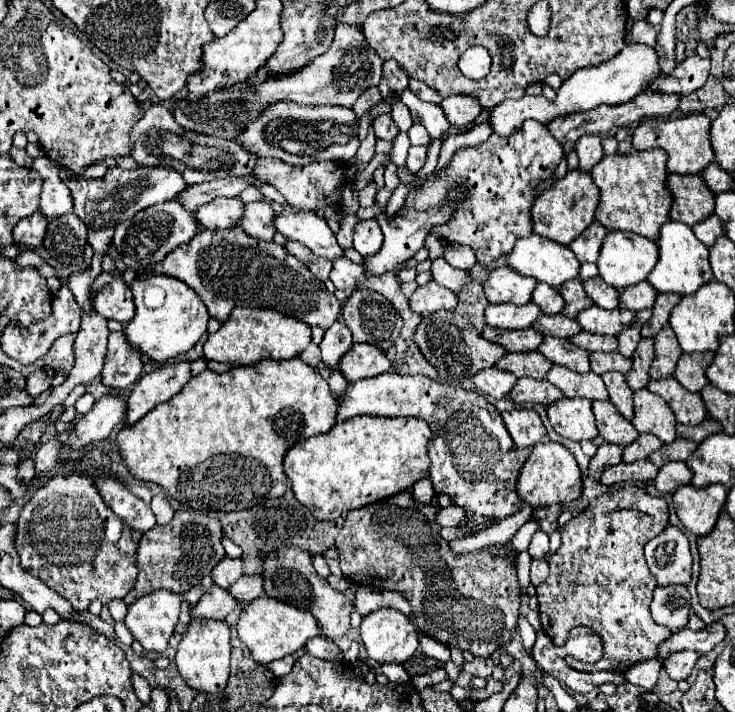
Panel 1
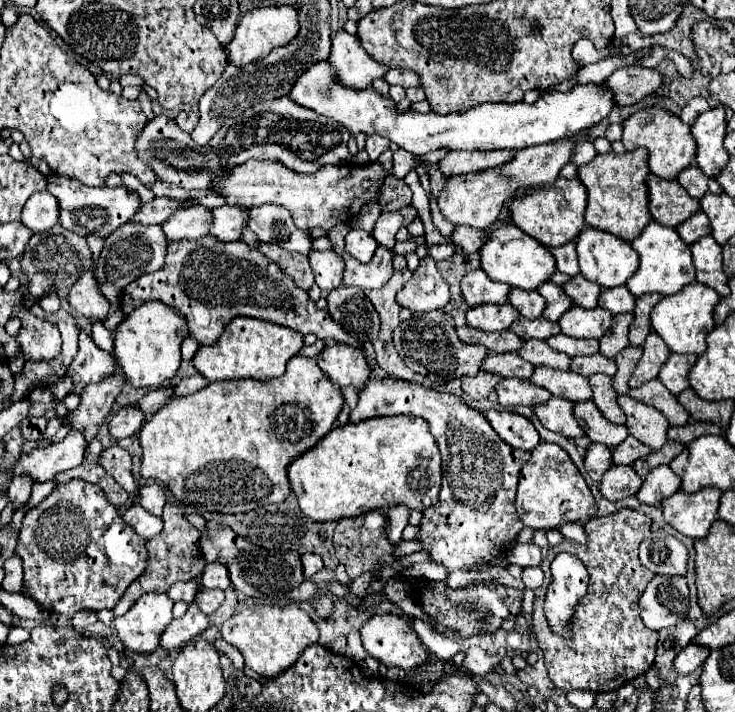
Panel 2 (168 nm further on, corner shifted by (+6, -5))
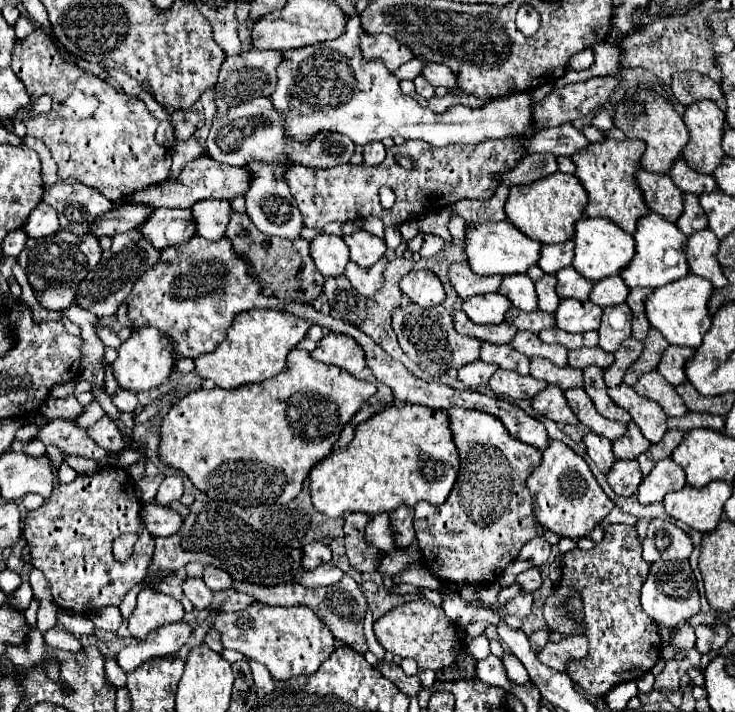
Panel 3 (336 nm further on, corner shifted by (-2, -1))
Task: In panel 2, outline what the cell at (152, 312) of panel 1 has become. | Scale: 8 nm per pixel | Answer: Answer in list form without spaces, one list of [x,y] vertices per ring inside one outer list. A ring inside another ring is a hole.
[[[147,301],[125,317],[115,329],[115,359],[123,369],[123,375],[133,387],[161,387],[165,379],[171,379],[181,363],[181,343],[187,337],[187,321],[179,313],[171,311],[165,303]]]

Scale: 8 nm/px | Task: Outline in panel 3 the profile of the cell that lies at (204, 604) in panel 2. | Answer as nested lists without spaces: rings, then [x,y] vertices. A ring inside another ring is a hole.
[[[187,577],[183,581],[183,593],[197,609],[209,609],[209,603],[213,599],[213,591],[199,577]]]

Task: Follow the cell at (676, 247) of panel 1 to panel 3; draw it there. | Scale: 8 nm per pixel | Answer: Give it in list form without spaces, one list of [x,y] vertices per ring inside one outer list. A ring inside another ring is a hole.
[[[649,211],[637,221],[637,229],[633,237],[635,237],[635,259],[631,259],[631,263],[623,271],[619,271],[619,277],[627,283],[629,289],[633,287],[657,289],[689,273],[685,251],[683,251],[687,245],[687,237],[675,227],[675,223],[669,223],[659,213]]]

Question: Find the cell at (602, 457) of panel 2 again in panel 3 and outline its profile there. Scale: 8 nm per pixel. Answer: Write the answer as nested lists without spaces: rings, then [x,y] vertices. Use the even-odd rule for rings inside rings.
[[[587,433],[583,437],[583,443],[585,443],[585,449],[587,449],[587,455],[595,461],[599,471],[607,473],[615,463],[615,457],[613,457],[613,451],[611,451],[611,441],[607,441],[601,435]]]

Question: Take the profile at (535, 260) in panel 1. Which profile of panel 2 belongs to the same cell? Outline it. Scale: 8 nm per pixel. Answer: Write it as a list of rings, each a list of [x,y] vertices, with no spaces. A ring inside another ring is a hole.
[[[515,225],[491,231],[491,239],[479,249],[479,253],[481,253],[481,267],[493,281],[503,281],[519,289],[535,291],[543,281],[549,281],[549,277],[557,273],[555,257],[551,255],[551,251]]]

